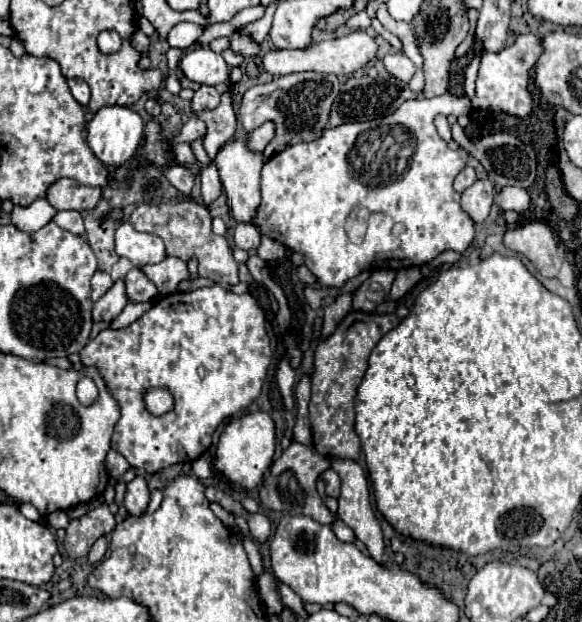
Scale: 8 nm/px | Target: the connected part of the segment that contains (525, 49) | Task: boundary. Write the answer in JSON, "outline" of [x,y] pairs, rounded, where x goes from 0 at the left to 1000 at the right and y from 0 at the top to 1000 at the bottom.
{"outline":[[[900,53],[900,56],[890,56],[887,66],[866,76],[863,82],[832,87],[821,113],[818,150],[811,159],[811,169],[832,172],[832,175],[859,175],[887,188],[904,188],[918,172],[918,159],[907,143],[907,133],[914,124],[911,117],[931,85],[935,85],[931,59],[921,53]]]}

